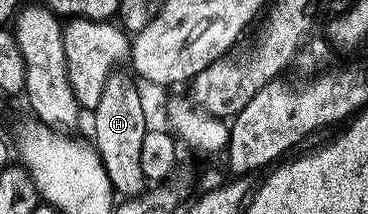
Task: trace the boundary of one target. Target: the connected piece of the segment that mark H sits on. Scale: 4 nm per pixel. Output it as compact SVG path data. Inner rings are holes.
M115 70L108 78L108 82L104 82L104 94L100 94L100 102L92 110L94 116L92 143L104 162L104 170L108 170L108 178L115 193L119 197L127 198L140 196L148 188L144 169L140 166L140 149L144 143L148 121L146 108L142 105L142 96L134 85L135 77L129 71L126 71L127 73L122 71L126 70Z

